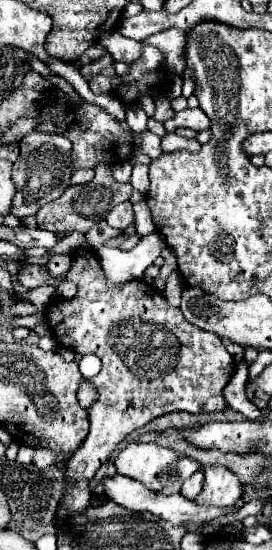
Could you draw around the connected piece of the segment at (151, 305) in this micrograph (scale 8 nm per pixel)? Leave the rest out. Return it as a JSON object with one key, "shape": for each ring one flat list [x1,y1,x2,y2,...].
{"shape":[[77,249,75,255,71,255,71,269,63,277,49,275,47,267,23,267,21,273,17,273,17,281,27,289,43,283,53,287,59,287,63,281,75,283,75,297,53,299,45,309,47,325,63,347,81,355,93,353,103,363,101,371,89,379,97,391,97,401,87,409,91,431,67,461,67,487,57,513,57,521,63,523,71,515,87,509,91,501,89,481,129,433,173,411,223,411,223,387,231,379,235,363,217,335,191,327,181,309,171,307,163,293,143,279,119,285,107,281,91,249]]}

